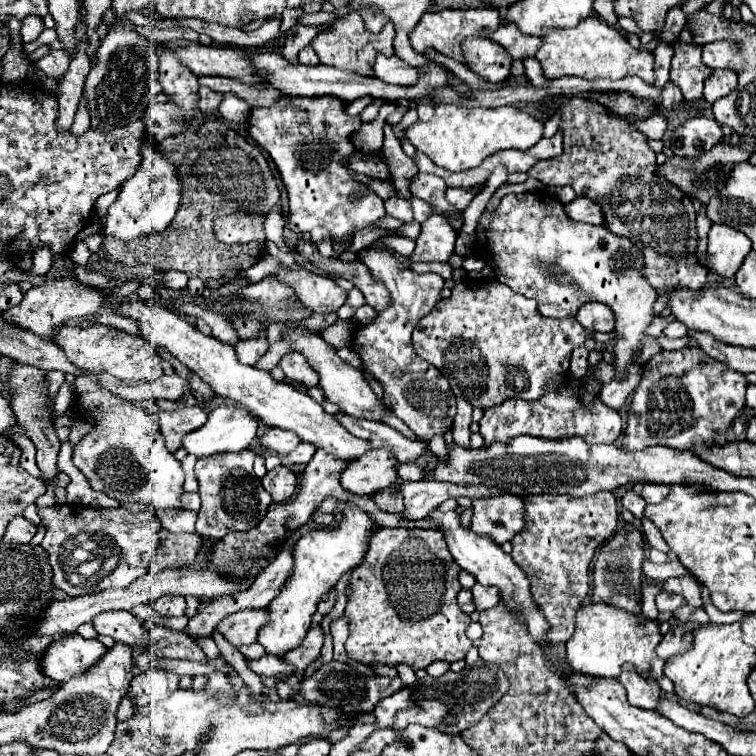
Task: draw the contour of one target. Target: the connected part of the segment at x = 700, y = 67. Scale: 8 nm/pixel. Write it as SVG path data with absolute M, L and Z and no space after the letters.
M675 44L671 62L671 82L681 88L685 102L703 98L703 82L711 76L711 68L701 60L701 46Z

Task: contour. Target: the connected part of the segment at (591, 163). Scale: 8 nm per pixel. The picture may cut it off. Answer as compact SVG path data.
M569 98L559 100L555 110L561 112L561 130L563 130L563 154L551 158L551 168L545 168L545 162L539 162L527 174L543 182L545 186L571 186L577 196L587 196L603 206L605 210L605 226L617 234L631 238L641 246L645 256L645 276L651 286L659 292L673 288L689 288L701 290L707 284L707 270L697 262L697 230L695 230L695 210L693 202L681 194L675 186L669 186L665 178L653 176L653 168L657 168L655 152L647 146L647 138L633 130L623 118L607 112L599 102L591 102L585 98Z

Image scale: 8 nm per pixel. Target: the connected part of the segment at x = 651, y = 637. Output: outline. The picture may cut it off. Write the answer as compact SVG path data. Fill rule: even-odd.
M605 602L585 604L577 612L575 634L567 642L567 662L573 670L599 676L617 678L623 662L631 662L635 670L645 678L659 678L663 674L663 662L655 654L655 646L661 640L659 624L645 616L635 616Z

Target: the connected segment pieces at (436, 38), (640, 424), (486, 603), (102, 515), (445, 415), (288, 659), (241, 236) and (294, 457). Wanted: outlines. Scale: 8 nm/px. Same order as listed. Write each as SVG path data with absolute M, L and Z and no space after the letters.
M439 10L439 12L425 12L419 20L419 24L411 30L409 40L411 46L423 54L427 48L433 48L449 58L455 58L459 62L465 64L465 60L461 58L461 40L467 36L483 36L481 30L489 28L495 30L501 22L499 10Z
M689 338L685 350L661 352L643 366L641 382L633 394L625 438L621 448L643 450L647 446L683 448L693 446L693 438L713 442L713 432L725 432L745 406L747 378L723 362L709 358Z
M475 582L475 586L471 588L475 604L477 604L477 612L485 610L485 608L493 608L499 604L501 600L501 590L497 586L483 586L479 582Z
M55 504L39 508L39 516L47 524L41 546L49 552L53 584L69 596L81 596L107 588L127 588L131 582L147 574L159 544L161 520L153 512Z
M373 244L363 248L357 252L357 258L369 268L373 278L383 282L383 286L389 290L391 304L383 312L377 312L371 322L355 328L351 350L359 354L361 368L383 386L383 402L393 406L393 414L401 418L423 442L429 442L431 436L445 434L453 424L455 394L449 390L449 382L445 382L443 374L435 366L429 366L429 362L419 358L419 354L413 350L411 332L417 322L441 300L445 280L433 272L413 272L409 264L399 260L385 246Z
M313 624L313 626L309 628L309 634L305 636L305 640L303 640L297 648L285 652L283 662L295 666L293 674L289 674L289 676L283 680L287 686L291 686L291 688L301 686L301 682L303 682L303 678L305 678L305 668L319 658L319 652L321 652L321 646L323 646L323 636L325 636L325 634L323 634L321 626Z
M235 212L229 216L219 216L215 220L217 240L225 244L245 244L245 242L265 242L263 218L257 214Z
M303 442L303 444L299 444L293 452L289 452L289 454L287 454L287 460L289 460L291 464L299 464L299 466L303 464L303 466L305 466L305 464L313 458L315 450L317 450L315 446L309 446L309 444L305 444L305 442Z

